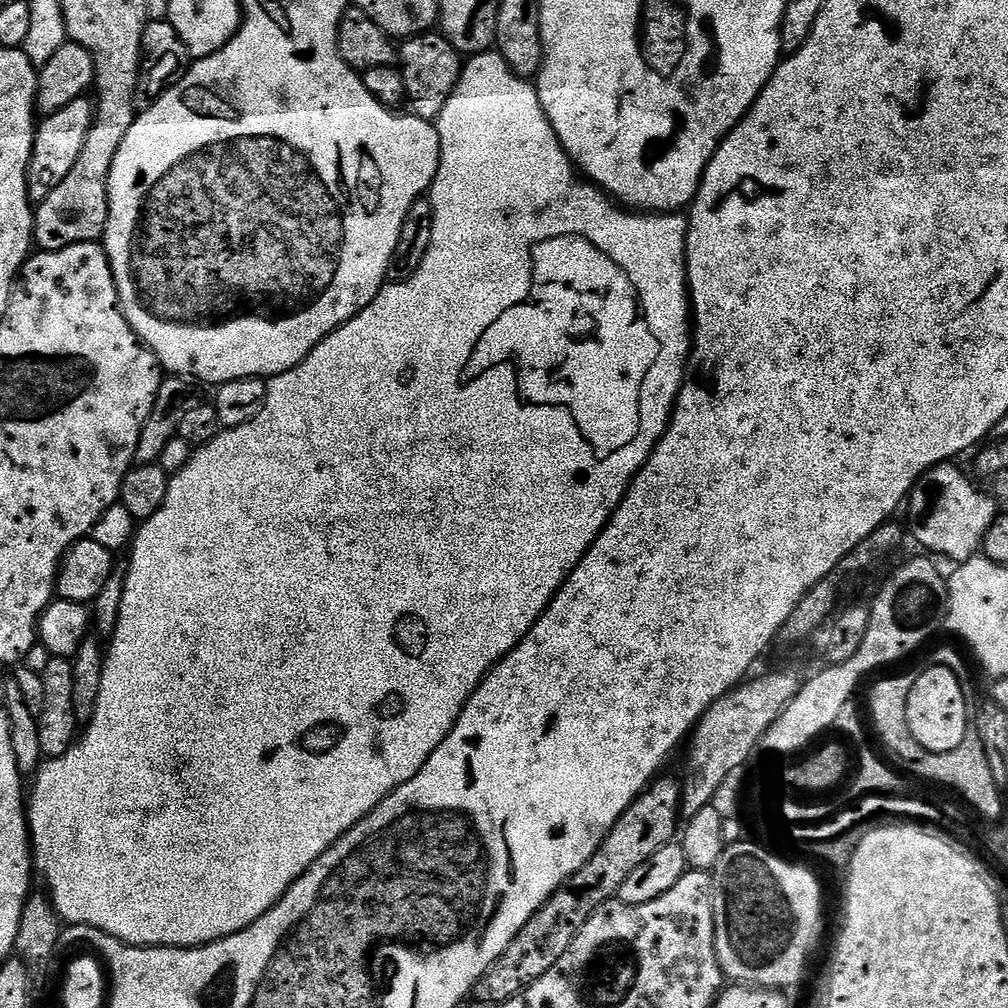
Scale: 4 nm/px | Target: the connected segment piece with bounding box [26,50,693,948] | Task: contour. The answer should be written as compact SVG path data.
M489 50L489 51L487 51L487 52L478 52L478 53L475 53L475 55L473 55L473 56L472 56L472 57L471 57L471 59L469 59L469 60L472 60L472 61L470 61L470 62L469 62L469 64L468 64L468 61L467 61L467 63L465 63L465 64L464 64L464 65L463 65L463 67L461 67L461 70L460 70L460 81L459 81L459 82L458 82L458 86L457 86L457 87L456 87L456 93L454 93L454 94L453 94L453 96L451 96L451 98L449 98L449 100L448 100L448 102L447 102L447 104L446 104L446 106L444 106L444 107L443 107L443 108L442 108L442 114L441 114L441 115L440 115L440 117L438 117L438 118L437 118L437 120L436 120L436 121L434 121L434 123L435 123L435 126L436 126L436 129L437 129L437 130L438 130L438 138L439 138L439 139L440 139L440 165L439 165L439 166L438 166L438 174L437 174L437 175L436 175L436 177L435 177L435 178L434 178L434 182L433 182L433 183L432 183L432 187L431 187L431 189L430 189L430 199L431 199L431 202L432 202L432 233L431 233L431 234L430 234L430 246L429 246L429 247L428 247L428 249L427 249L427 250L426 250L426 258L422 258L422 266L418 266L418 270L417 270L417 271L416 271L416 273L415 273L415 274L414 274L414 275L413 275L413 276L412 276L412 277L410 277L410 278L409 278L409 279L408 279L408 280L401 280L401 281L399 281L399 282L392 282L392 283L389 283L389 284L388 284L388 285L387 285L387 286L385 286L385 287L383 287L383 288L381 288L381 290L380 290L380 293L379 293L379 294L378 294L378 295L377 295L377 296L376 296L376 297L374 297L374 299L372 299L372 300L371 300L371 302L370 302L370 303L369 303L369 304L368 304L368 305L366 305L366 306L365 306L365 308L364 308L364 309L363 309L363 310L361 310L361 312L359 312L359 314L357 314L357 315L356 315L356 317L355 317L355 318L354 318L354 319L353 319L353 320L347 320L347 321L346 321L346 322L345 322L345 324L344 324L344 325L342 325L342 327L340 327L340 328L339 328L339 329L338 329L338 330L334 330L334 331L333 331L333 332L332 332L332 333L330 333L330 334L329 334L329 335L328 335L328 337L327 337L327 338L326 338L326 339L324 339L324 340L323 340L323 342L322 342L322 343L321 343L321 344L319 344L319 346L317 346L317 348L315 348L315 350L314 350L314 351L313 351L313 352L311 352L311 353L310 353L310 354L309 354L309 356L308 356L308 357L307 357L307 358L306 358L306 359L305 359L305 360L303 360L303 362L302 362L302 363L301 363L301 364L299 364L299 365L298 365L298 367L297 367L297 368L291 368L291 370L289 370L289 372L283 372L283 374L281 374L281 376L273 376L273 377L271 377L271 379L269 379L269 380L268 380L268 381L267 381L267 386L268 386L268 393L267 393L267 394L266 394L266 402L265 402L265 403L264 403L264 405L263 405L263 406L262 406L262 410L261 410L261 411L260 411L260 413L259 413L259 414L258 414L258 418L254 418L254 419L253 419L253 420L251 420L251 421L250 421L250 422L246 422L246 423L245 423L245 424L243 424L243 425L242 425L242 426L238 426L238 427L237 427L237 428L230 428L230 429L227 429L227 430L221 430L221 431L220 431L220 433L218 433L218 435L217 435L217 436L215 436L215 438L214 438L214 439L212 439L212 441L211 441L211 442L210 442L210 443L209 443L209 444L201 444L201 445L199 445L199 447L197 447L197 448L196 448L196 449L195 449L195 451L193 451L193 452L192 452L192 453L191 453L191 456L190 456L190 458L189 458L189 461L188 461L188 462L186 462L186 464L185 464L185 465L184 465L184 466L182 466L182 468L181 468L181 469L180 469L180 470L178 470L178 471L177 471L177 472L176 472L176 474L175 474L175 475L173 475L173 476L172 476L172 477L171 477L171 479L169 479L169 481L168 481L168 489L167 489L167 490L166 490L166 502L162 502L162 506L161 506L161 507L160 507L160 508L159 508L159 509L158 509L158 511L157 511L157 512L156 512L156 513L154 513L154 515L153 515L153 516L151 516L151 517L150 517L150 519L148 519L148 520L146 520L146 521L143 521L143 523L141 523L141 524L140 524L140 525L139 525L139 528L138 528L138 531L137 531L137 532L136 532L136 533L135 533L135 536L134 536L134 539L133 539L133 540L132 540L132 541L131 541L131 544L130 544L130 549L131 549L131 548L132 548L132 557L130 557L130 558L128 558L128 557L127 557L127 560L126 560L126 563L127 563L127 565L128 565L128 577L127 577L127 578L126 578L126 586L125 586L125 587L124 587L124 593L123 593L123 594L122 594L122 610L121 610L121 611L120 611L120 613L119 613L119 614L118 614L118 626L117 626L117 627L116 627L116 629L114 629L114 631L113 631L113 632L112 632L112 634L111 634L111 637L110 637L110 643L112 643L112 645L110 645L110 646L109 646L109 645L107 645L107 648L106 648L106 655L105 655L105 657L104 657L104 669L103 669L103 670L102 670L102 686L101 686L101 687L100 687L100 688L99 688L99 690L98 690L98 702L97 702L97 703L96 703L96 705L95 705L95 706L94 706L94 714L93 714L93 715L92 715L92 719L91 719L91 720L89 720L89 721L87 721L87 724L86 724L86 727L85 727L85 728L88 728L88 729L86 729L86 730L85 730L85 732L84 732L84 729L83 729L83 732L82 732L82 735L81 735L81 736L80 736L80 737L79 737L79 739L77 739L77 741L76 741L76 743L75 743L75 744L73 744L73 745L72 745L72 748L71 748L71 749L70 749L70 750L66 750L66 754L62 754L62 755L61 755L61 756L58 756L58 757L55 757L55 758L48 758L48 759L45 759L45 760L44 760L44 761L43 761L43 763L41 763L41 765L40 765L40 767L39 767L39 768L37 768L37 769L36 769L36 771L35 771L35 773L34 773L34 779L33 779L33 780L32 780L32 781L31 781L31 783L32 783L32 782L33 782L33 784L30 784L30 795L29 795L29 796L28 796L28 797L27 797L27 800L26 800L26 811L27 811L27 813L28 813L28 835L29 835L29 837L30 837L30 839L31 839L31 842L32 842L32 854L33 854L33 857L34 857L34 868L35 868L35 871L36 871L36 872L37 872L37 873L38 873L38 876L39 876L39 879L40 879L40 876L41 876L41 878L42 878L42 879L44 879L44 884L45 884L45 886L46 886L46 887L48 887L48 889L46 889L46 892L47 892L47 895L48 895L48 896L49 896L49 897L50 897L50 901L51 901L51 904L52 904L52 906L53 906L53 908L55 908L55 911L56 911L56 913L57 913L57 915L58 915L58 916L59 916L59 918L60 918L60 920L61 920L61 921L63 921L63 923L64 923L64 924L65 924L65 925L69 925L69 924L85 924L85 925L86 925L86 926L94 926L94 927L95 927L95 928L97 928L97 929L98 929L98 930L102 930L102 931L103 931L103 932L105 932L105 933L106 933L106 934L110 934L110 935L111 935L111 936L113 936L113 937L114 937L114 938L118 938L118 939L119 939L119 940L120 940L120 941L122 941L122 943L123 943L123 944L133 944L133 946L134 946L134 947L135 947L135 948L200 948L200 947L202 947L202 946L203 946L203 945L204 945L204 944L213 944L213 943L214 943L214 942L218 942L218 941L219 941L219 940L224 940L224 939L226 939L226 938L227 938L227 936L229 936L229 935L230 935L230 934L238 934L238 933L239 933L239 932L241 932L241 931L242 931L242 930L246 930L246 926L250 926L250 925L251 925L251 924L253 924L253 923L254 923L254 922L258 922L258 918L262 918L262 914L266 914L266 913L267 913L267 912L269 912L269 910L270 910L270 909L272 909L272 907L274 907L274 905L275 905L275 904L276 904L276 903L278 903L278 901L280 901L280 900L281 900L281 899L282 899L282 897L283 897L283 896L284 896L284 895L285 895L285 894L286 894L286 890L290 890L290 886L291 886L291 885L292 885L292 884L293 884L293 882L295 882L295 881L296 881L296 880L297 880L297 879L298 879L298 878L302 878L302 874L306 874L306 870L310 870L310 866L314 866L314 862L318 862L318 858L322 858L322 854L326 854L326 850L330 850L330 846L334 846L334 842L338 842L338 838L342 838L342 837L343 837L343 836L344 836L344 835L345 835L345 834L347 834L347 832L349 832L349 831L350 831L350 830L351 830L351 829L352 829L352 828L353 828L353 826L354 826L354 825L355 825L355 824L357 824L357 823L358 823L358 822L362 822L362 818L366 818L366 817L367 817L367 816L368 816L368 815L370 815L370 813L372 813L372 812L373 812L373 810L374 810L374 809L376 809L376 808L377 808L377 807L378 807L378 806L379 806L379 805L380 805L380 803L382 803L382 802L383 802L383 800L384 800L384 799L386 799L386 797L387 797L387 796L388 796L388 795L389 795L389 794L390 794L390 793L391 793L391 792L392 792L392 791L393 791L393 790L394 790L394 789L395 789L395 788L397 788L397 787L398 787L398 786L402 786L402 785L403 785L403 784L405 784L405 783L406 783L406 782L410 782L410 778L414 778L414 777L415 777L415 776L416 776L416 775L417 775L417 774L418 774L418 770L422 770L422 766L426 766L426 762L427 762L427 761L428 761L428 759L429 759L429 758L430 758L430 754L434 754L434 750L438 750L438 746L442 746L442 742L443 742L443 741L444 741L444 739L445 739L445 738L446 738L446 737L447 737L447 736L448 736L448 735L449 735L449 734L450 734L450 730L454 730L454 726L455 726L455 725L456 725L456 723L457 723L457 722L458 722L458 718L459 718L459 717L460 717L460 715L461 715L461 714L462 714L462 710L463 710L463 709L464 709L464 707L465 707L465 706L466 706L466 702L467 702L467 701L468 701L468 699L470 699L470 698L471 698L471 696L472 696L472 695L473 695L473 694L474 694L474 690L475 690L475 689L476 689L476 687L477 687L477 686L479 686L479 684L480 684L480 682L481 682L481 680L483 680L483 679L484 679L484 677L485 677L485 676L487 676L487 675L488 675L488 672L489 672L489 671L490 671L490 670L491 670L491 669L492 669L492 667L493 667L493 666L494 666L494 665L496 665L496 664L497 664L497 662L499 662L499 661L500 661L500 660L501 660L501 658L503 658L503 657L504 657L504 656L505 656L505 655L506 655L506 654L507 654L507 653L508 653L508 652L513 652L513 650L515 650L515 649L516 649L516 644L517 644L517 643L518 643L518 642L519 642L519 640L520 640L520 639L521 639L521 638L523 638L523 636L525 636L525 635L526 635L526 634L527 634L527 633L528 633L528 631L529 631L529 630L530 630L530 629L531 629L531 628L532 628L532 627L534 627L534 626L535 626L535 624L536 624L536 623L537 623L537 622L538 622L538 618L539 618L539 617L540 617L540 616L541 616L541 615L542 615L542 613L544 613L544 611L546 611L546 609L547 609L547 608L548 608L548 606L549 606L549 604L551 604L551 603L552 603L552 599L553 599L553 598L554 598L554 597L556 597L556 591L557 591L557 590L559 590L559 589L560 589L560 587L561 587L561 586L563 586L563 585L564 585L564 584L565 584L565 583L566 583L566 582L567 582L567 581L568 581L568 576L569 576L569 575L570 575L570 574L571 574L571 573L572 573L572 571L574 571L574 570L575 570L575 568L576 568L576 567L577 567L577 566L578 566L578 562L582 562L582 558L583 558L583 557L584 557L584 555L586 555L586 553L588 553L588 551L589 551L589 550L590 550L590 546L591 546L591 545L592 545L592 543L593 543L593 542L594 542L594 541L596 541L596 539L598 539L598 537L599 537L599 536L600 536L600 535L601 535L601 534L602 534L602 530L603 530L603 529L604 529L604 528L605 528L605 526L607 526L607 524L608 524L608 521L609 521L609 520L611 520L611 519L612 519L612 514L613 514L613 512L615 512L615 510L616 510L616 507L617 507L617 506L619 506L619 505L620 505L620 502L621 502L621 500L623 500L623 499L624 499L624 495L626 495L626 494L627 494L627 492L628 492L628 488L629 488L629 486L630 486L630 485L631 485L631 484L632 484L632 479L634 479L634 477L635 477L635 476L637 476L637 475L638 475L638 473L639 473L639 472L640 472L640 471L642 471L642 470L643 470L643 469L644 469L644 463L646 463L646 461L648 461L648 459L649 459L649 458L650 458L650 454L651 454L651 453L652 453L652 452L653 452L653 451L654 451L654 449L656 449L656 444L657 444L657 442L658 442L658 441L659 441L659 440L660 440L660 439L662 439L662 438L663 438L663 436L664 436L664 432L665 432L665 430L667 430L667 429L668 429L668 425L669 425L669 423L670 423L670 421L671 421L671 419L672 419L672 407L674 407L674 406L675 406L675 404L676 404L676 399L677 399L677 398L678 398L678 394L679 394L679 393L680 393L680 388L681 388L681 387L682 387L682 385L683 385L683 384L684 384L684 378L685 378L685 375L686 375L686 365L687 365L687 363L688 363L688 361L689 361L689 359L690 359L690 353L691 353L691 350L692 350L692 329L693 329L693 327L692 327L692 325L691 325L691 323L690 323L690 297L689 297L689 295L688 295L688 271L687 271L687 270L686 270L686 238L687 238L687 237L688 237L688 222L687 222L687 219L685 219L685 217L684 217L684 216L683 216L683 215L680 215L680 214L641 214L641 213L639 213L639 212L637 212L637 211L635 211L635 210L625 210L625 209L624 209L624 208L623 208L623 207L621 207L621 205L620 205L620 204L619 204L619 203L616 203L616 202L614 202L614 200L613 200L613 197L611 197L611 196L609 196L609 195L608 195L608 193L606 193L606 192L602 192L602 191L600 191L600 189L599 189L599 188L597 188L597 187L596 187L596 185L595 185L595 184L593 184L593 183L591 183L591 182L589 182L589 181L588 181L588 180L587 180L587 179L584 179L584 178L581 178L581 177L580 177L580 176L579 176L579 175L578 175L578 169L577 169L577 167L576 167L576 165L575 165L575 164L573 164L573 163L572 163L572 160L571 160L571 158L570 158L570 157L569 157L569 156L568 156L568 155L567 155L567 154L566 154L566 150L565 150L565 149L564 149L564 147L563 147L563 146L562 146L562 142L561 142L561 141L560 141L560 139L559 139L559 138L558 138L558 134L554 134L554 126L550 126L550 122L549 122L549 121L548 121L548 119L547 119L547 118L546 118L546 114L545 114L545 113L544 113L544 111L543 111L543 110L542 110L542 102L541 102L541 101L540 101L540 99L539 99L539 98L538 98L538 94L537 94L537 93L536 93L536 86L535 86L535 83L532 83L532 82L529 82L529 81L528 81L528 80L527 80L527 79L524 79L524 78L521 78L521 77L519 77L519 76L516 76L516 75L515 75L515 74L513 74L513 73L512 73L512 71L511 71L511 70L510 70L510 66L509 66L509 65L508 65L508 63L507 63L507 62L505 62L505 61L504 61L504 59L502 59L502 57L501 57L501 56L500 56L500 54L499 54L499 51L496 51L496 50Z

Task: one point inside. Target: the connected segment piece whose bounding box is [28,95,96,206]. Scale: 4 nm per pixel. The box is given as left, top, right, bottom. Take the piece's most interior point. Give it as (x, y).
(59, 138)

